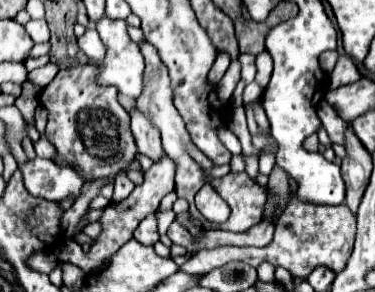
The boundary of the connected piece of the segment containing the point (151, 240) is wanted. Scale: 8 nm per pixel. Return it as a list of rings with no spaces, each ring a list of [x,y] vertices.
[[[149,214],[149,216],[147,216],[147,218],[137,226],[137,230],[135,230],[133,238],[135,238],[137,242],[145,244],[145,246],[151,246],[151,244],[155,244],[155,242],[159,240],[159,232],[157,232],[157,218],[155,218],[155,214]]]

